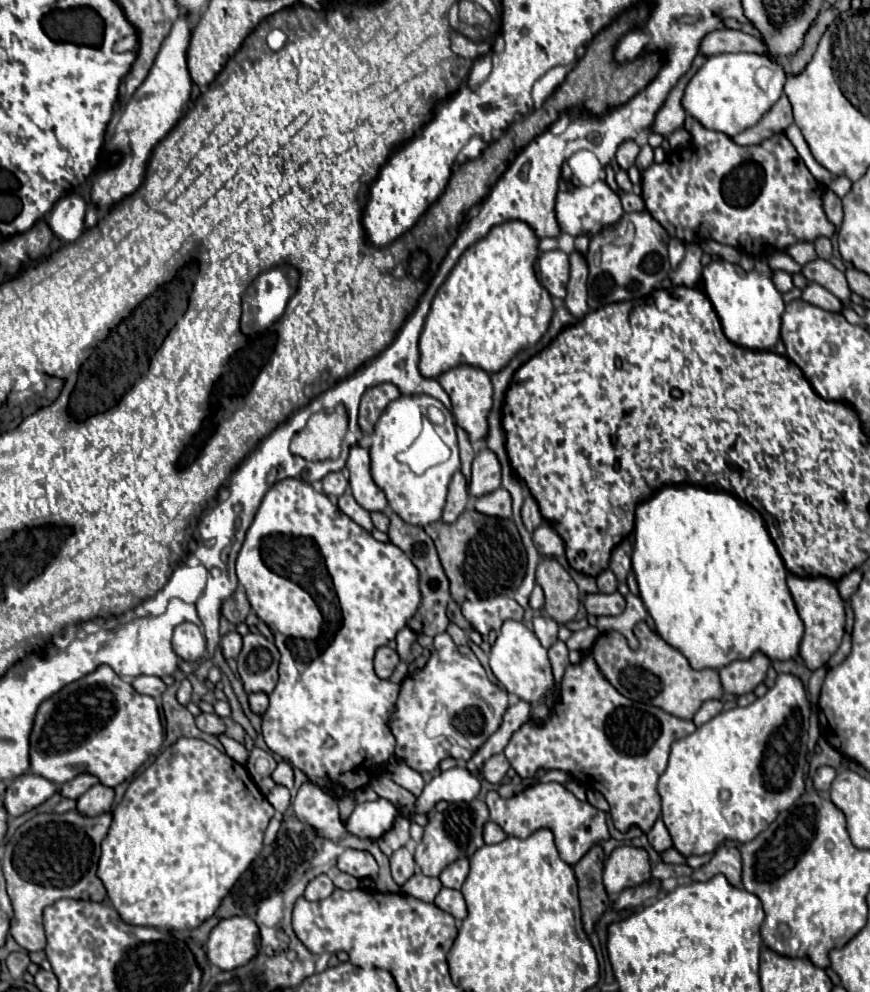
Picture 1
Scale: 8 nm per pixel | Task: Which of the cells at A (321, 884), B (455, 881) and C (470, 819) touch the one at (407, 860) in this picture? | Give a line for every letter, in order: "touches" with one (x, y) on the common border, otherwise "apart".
A: apart
B: apart
C: touches (414, 859)

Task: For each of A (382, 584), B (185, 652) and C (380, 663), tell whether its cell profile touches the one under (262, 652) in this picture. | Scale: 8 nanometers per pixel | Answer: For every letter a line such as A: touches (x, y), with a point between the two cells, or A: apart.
A: touches (278, 665)
B: apart
C: apart

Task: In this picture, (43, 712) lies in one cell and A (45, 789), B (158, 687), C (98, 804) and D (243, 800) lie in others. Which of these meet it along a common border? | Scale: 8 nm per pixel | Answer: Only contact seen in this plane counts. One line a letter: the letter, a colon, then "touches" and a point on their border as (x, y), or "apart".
A: touches (42, 777)
B: touches (142, 693)
C: touches (106, 785)
D: touches (145, 765)

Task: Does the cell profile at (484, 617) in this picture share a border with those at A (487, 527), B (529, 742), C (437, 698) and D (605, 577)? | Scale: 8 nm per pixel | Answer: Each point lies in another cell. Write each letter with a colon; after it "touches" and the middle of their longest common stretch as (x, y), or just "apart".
A: touches (478, 599)
B: apart
C: apart
D: apart

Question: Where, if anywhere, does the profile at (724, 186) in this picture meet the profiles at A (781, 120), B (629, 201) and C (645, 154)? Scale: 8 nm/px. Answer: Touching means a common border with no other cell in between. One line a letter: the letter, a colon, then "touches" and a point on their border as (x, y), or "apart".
A: touches (756, 143)
B: touches (643, 201)
C: touches (647, 166)

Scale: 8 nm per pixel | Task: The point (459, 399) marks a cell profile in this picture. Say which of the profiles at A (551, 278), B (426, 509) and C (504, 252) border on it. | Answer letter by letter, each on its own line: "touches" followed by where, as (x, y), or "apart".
A: apart
B: touches (453, 417)
C: touches (467, 365)

